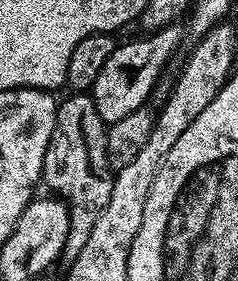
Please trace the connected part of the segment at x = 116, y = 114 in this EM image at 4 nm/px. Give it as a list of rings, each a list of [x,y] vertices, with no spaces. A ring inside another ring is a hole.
[[[178,24],[166,25],[163,29],[148,32],[147,37],[135,37],[132,41],[116,44],[113,55],[109,55],[101,67],[97,80],[89,90],[89,96],[97,107],[97,115],[109,127],[117,123],[117,119],[125,119],[125,115],[144,108],[163,73],[163,68],[171,61],[171,56],[185,41],[185,33]]]

